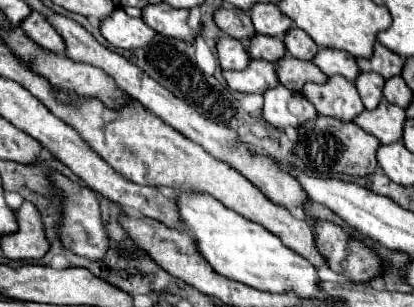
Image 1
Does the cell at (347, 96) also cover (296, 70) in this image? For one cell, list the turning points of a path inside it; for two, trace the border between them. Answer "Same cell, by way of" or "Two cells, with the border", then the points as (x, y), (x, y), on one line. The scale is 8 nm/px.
Two cells, with the border (300, 91), (303, 88), (303, 85), (305, 85), (305, 83), (324, 83), (325, 81), (327, 81), (328, 76)

